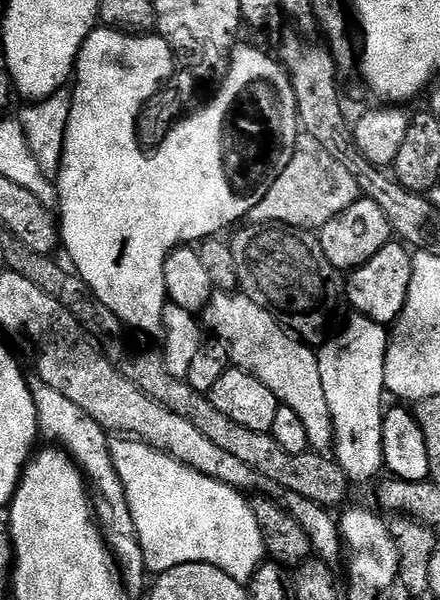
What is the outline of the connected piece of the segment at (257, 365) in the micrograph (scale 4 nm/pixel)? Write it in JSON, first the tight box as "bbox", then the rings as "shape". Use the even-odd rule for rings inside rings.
{"bbox":[203,292,333,452],"shape":[[[233,292],[214,293],[205,305],[203,317],[204,329],[208,333],[210,330],[213,333],[210,335],[224,346],[230,363],[263,380],[263,384],[275,392],[280,405],[297,413],[299,421],[305,425],[310,447],[317,452],[328,451],[333,446],[333,417],[331,408],[327,408],[323,380],[319,380],[317,350],[286,332],[262,306]]]}

